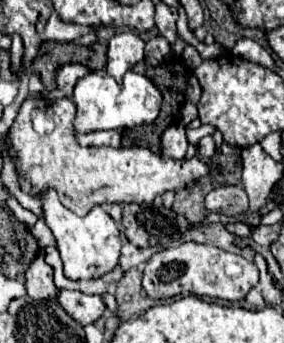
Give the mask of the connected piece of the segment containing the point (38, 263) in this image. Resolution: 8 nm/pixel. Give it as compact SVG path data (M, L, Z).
M39 255L27 269L25 273L27 281L27 295L33 299L53 299L55 293L55 283L53 283L53 267L45 263L43 255Z

